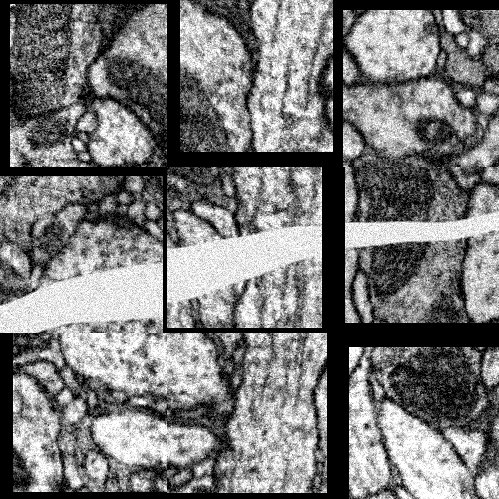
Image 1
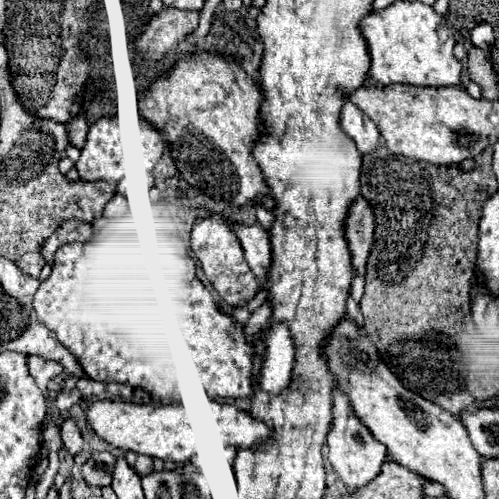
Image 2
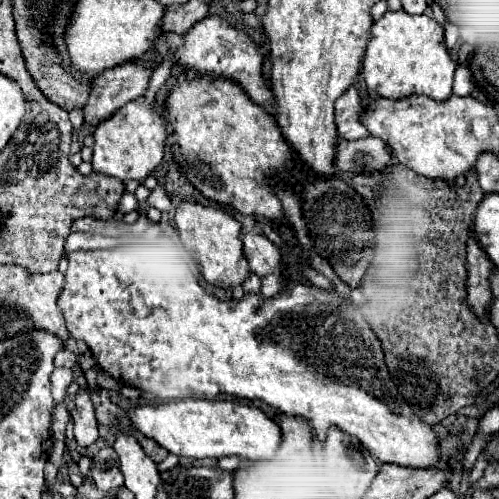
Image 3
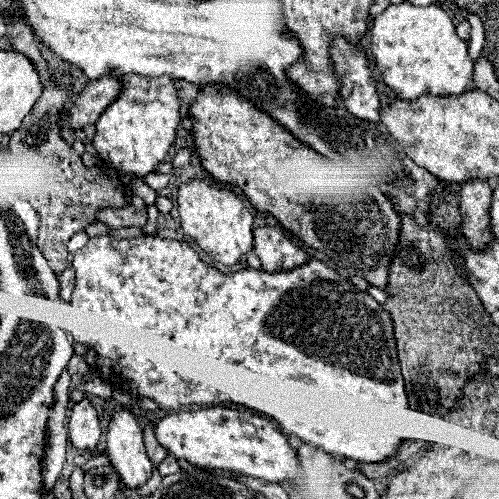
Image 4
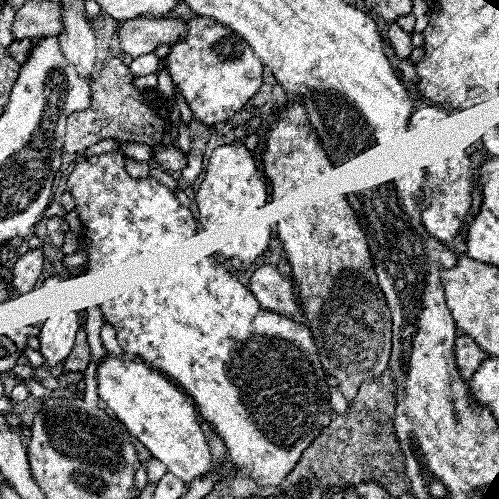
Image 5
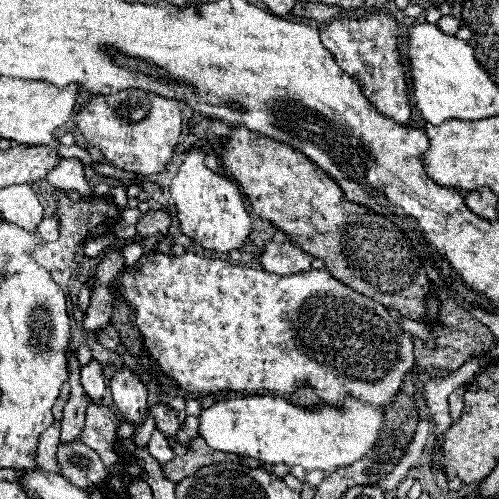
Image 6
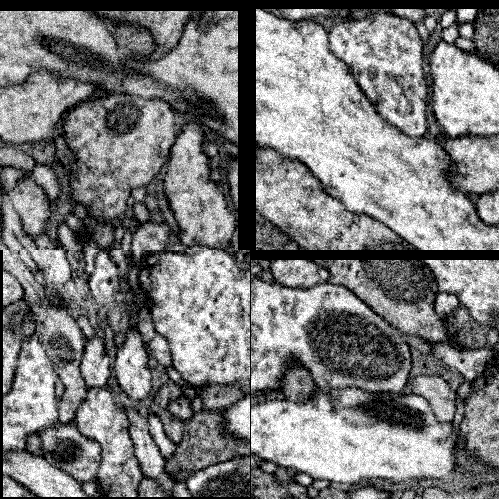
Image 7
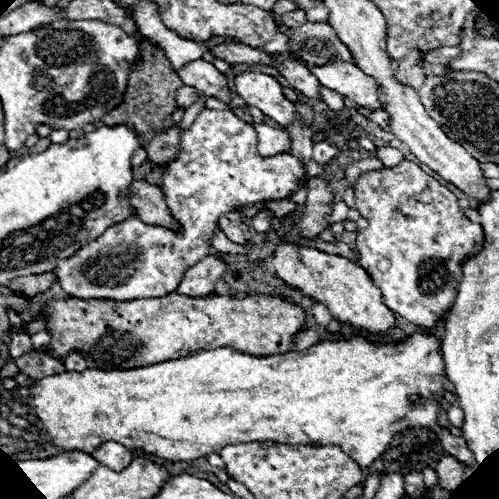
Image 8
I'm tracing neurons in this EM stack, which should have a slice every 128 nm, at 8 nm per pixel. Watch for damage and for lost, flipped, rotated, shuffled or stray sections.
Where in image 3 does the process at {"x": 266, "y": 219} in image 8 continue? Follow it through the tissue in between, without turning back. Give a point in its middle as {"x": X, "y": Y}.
{"x": 150, "y": 324}

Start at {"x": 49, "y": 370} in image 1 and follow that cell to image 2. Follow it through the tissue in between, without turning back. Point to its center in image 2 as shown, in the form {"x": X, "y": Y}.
{"x": 44, "y": 370}

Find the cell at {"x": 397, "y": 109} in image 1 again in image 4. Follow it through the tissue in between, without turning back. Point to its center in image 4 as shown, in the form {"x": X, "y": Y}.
{"x": 468, "y": 138}

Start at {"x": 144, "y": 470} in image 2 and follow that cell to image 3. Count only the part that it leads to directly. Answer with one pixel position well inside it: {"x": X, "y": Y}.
{"x": 151, "y": 448}

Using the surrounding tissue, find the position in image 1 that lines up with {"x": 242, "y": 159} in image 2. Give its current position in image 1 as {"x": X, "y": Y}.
{"x": 244, "y": 138}

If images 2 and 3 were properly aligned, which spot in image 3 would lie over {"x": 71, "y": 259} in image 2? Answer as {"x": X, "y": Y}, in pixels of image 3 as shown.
{"x": 82, "y": 256}

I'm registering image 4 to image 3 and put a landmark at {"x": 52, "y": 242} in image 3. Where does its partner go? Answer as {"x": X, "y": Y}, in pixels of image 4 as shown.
{"x": 55, "y": 232}

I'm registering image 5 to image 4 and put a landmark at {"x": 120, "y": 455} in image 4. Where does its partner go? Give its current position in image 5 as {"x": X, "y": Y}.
{"x": 38, "y": 347}

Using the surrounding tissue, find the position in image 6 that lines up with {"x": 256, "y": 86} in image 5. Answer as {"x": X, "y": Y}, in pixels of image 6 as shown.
{"x": 177, "y": 121}

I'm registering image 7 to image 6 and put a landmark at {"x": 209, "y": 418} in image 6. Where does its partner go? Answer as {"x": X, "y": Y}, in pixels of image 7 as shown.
{"x": 211, "y": 415}

